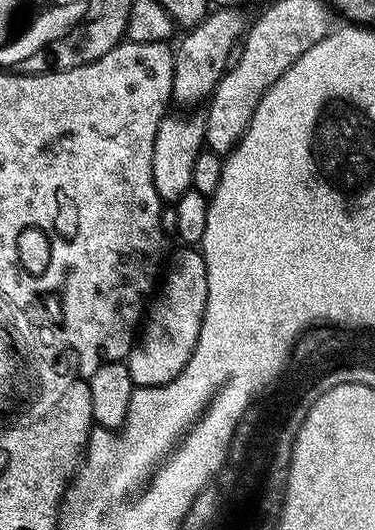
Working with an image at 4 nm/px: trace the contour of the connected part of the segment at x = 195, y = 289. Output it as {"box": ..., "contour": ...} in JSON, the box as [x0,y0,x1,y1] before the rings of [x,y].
{"box":[125,247,208,389],"contour":[[[194,247],[178,248],[182,249],[171,257],[169,254],[156,296],[145,310],[144,324],[125,360],[135,386],[143,389],[167,385],[184,371],[188,359],[192,359],[208,303],[208,271],[201,252]]]}

